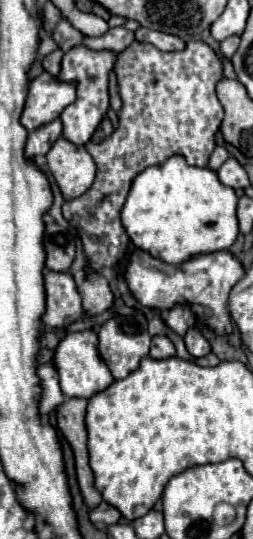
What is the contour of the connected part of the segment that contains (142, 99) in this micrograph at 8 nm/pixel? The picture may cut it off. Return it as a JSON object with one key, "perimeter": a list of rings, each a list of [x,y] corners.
{"perimeter":[[[136,41],[126,51],[118,53],[114,71],[118,77],[118,93],[122,99],[122,109],[118,111],[118,127],[112,131],[110,137],[102,139],[100,143],[96,141],[86,143],[86,149],[98,167],[94,185],[82,197],[74,201],[66,201],[62,207],[64,215],[72,217],[72,225],[76,227],[80,235],[80,241],[82,241],[82,247],[84,247],[84,253],[88,257],[92,271],[100,271],[104,267],[116,265],[128,249],[130,239],[120,221],[120,209],[126,201],[132,179],[142,169],[164,163],[168,157],[176,153],[184,155],[190,165],[206,167],[216,147],[214,135],[224,117],[224,109],[216,97],[216,83],[222,79],[222,65],[220,65],[220,57],[206,43],[190,41],[184,51],[164,53],[160,49],[154,49],[154,45],[150,43]]]}

